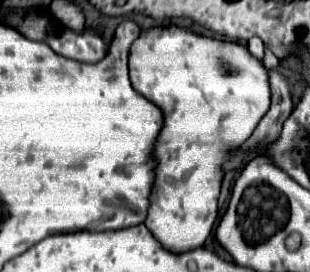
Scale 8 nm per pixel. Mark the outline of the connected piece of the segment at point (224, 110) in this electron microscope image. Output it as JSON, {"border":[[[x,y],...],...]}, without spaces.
{"border":[[[153,27],[141,31],[129,51],[129,77],[133,89],[163,111],[163,127],[153,147],[155,185],[149,197],[145,225],[173,253],[197,249],[209,237],[217,219],[217,199],[223,181],[223,161],[231,149],[239,149],[253,133],[271,105],[267,69],[247,47],[237,43],[199,37],[189,29]]]}

